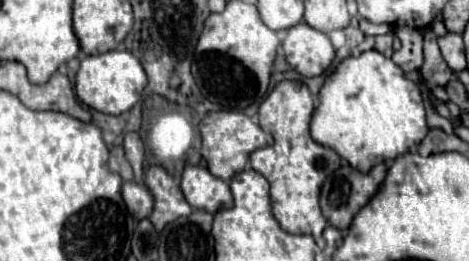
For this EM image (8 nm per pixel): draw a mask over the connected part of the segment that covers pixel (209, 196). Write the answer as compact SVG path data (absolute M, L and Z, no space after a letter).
M185 166L181 178L181 190L185 194L185 200L199 210L215 214L221 208L233 206L229 184L213 176L205 166Z

